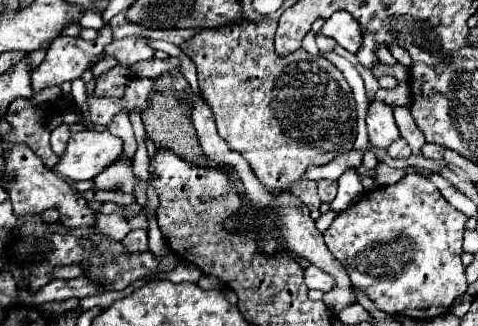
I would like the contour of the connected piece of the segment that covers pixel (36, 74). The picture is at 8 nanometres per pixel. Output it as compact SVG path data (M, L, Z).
M103 25L103 29L99 29L99 37L93 39L93 41L85 41L81 37L57 37L57 39L53 39L53 43L49 45L49 51L45 55L45 61L31 73L31 87L35 91L41 91L45 87L61 85L63 81L79 79L81 73L89 65L93 67L103 57L103 49L111 41L113 41L113 33L111 33L111 27L109 25Z

